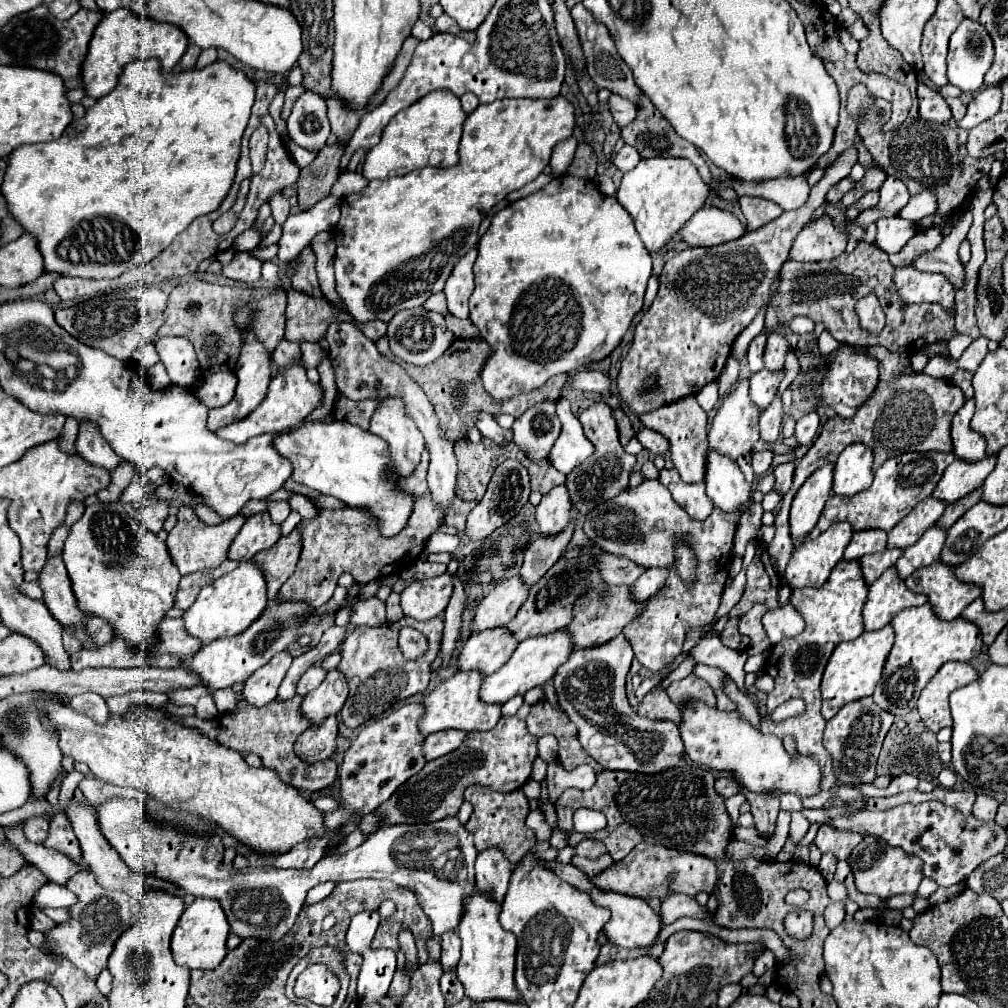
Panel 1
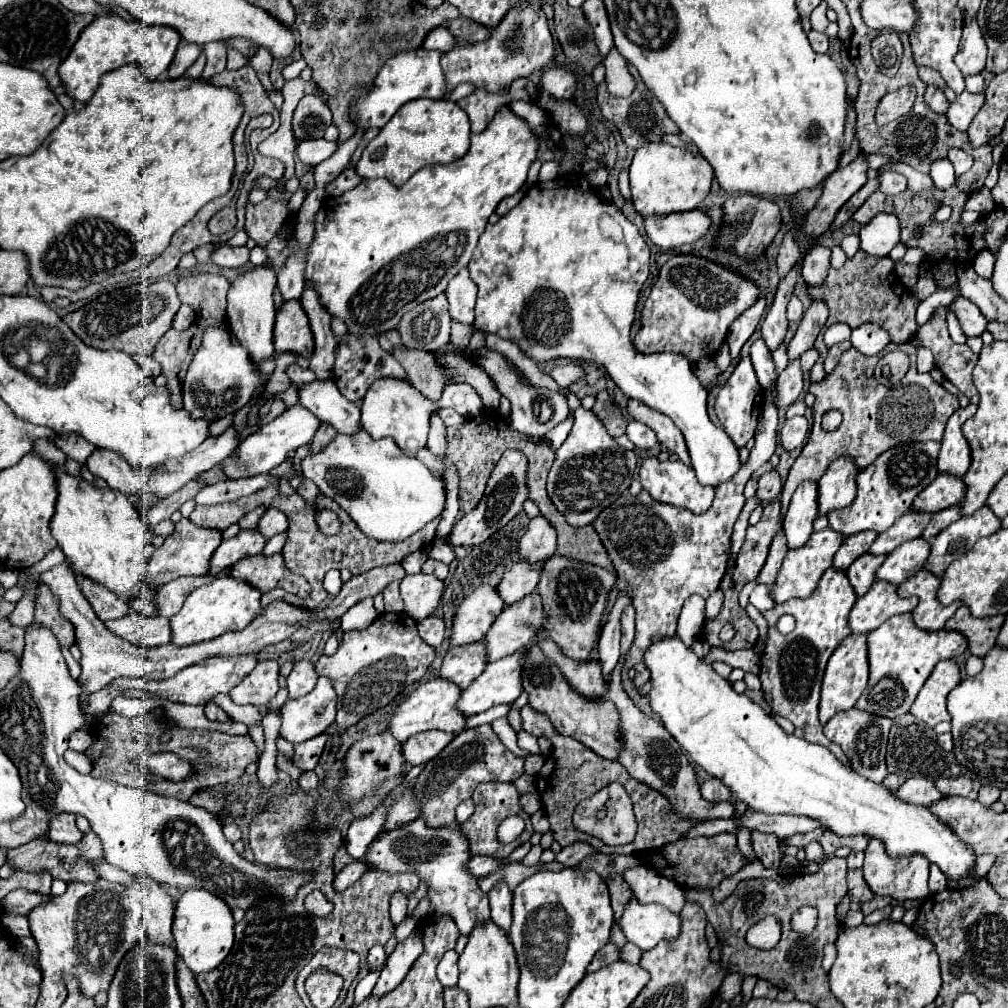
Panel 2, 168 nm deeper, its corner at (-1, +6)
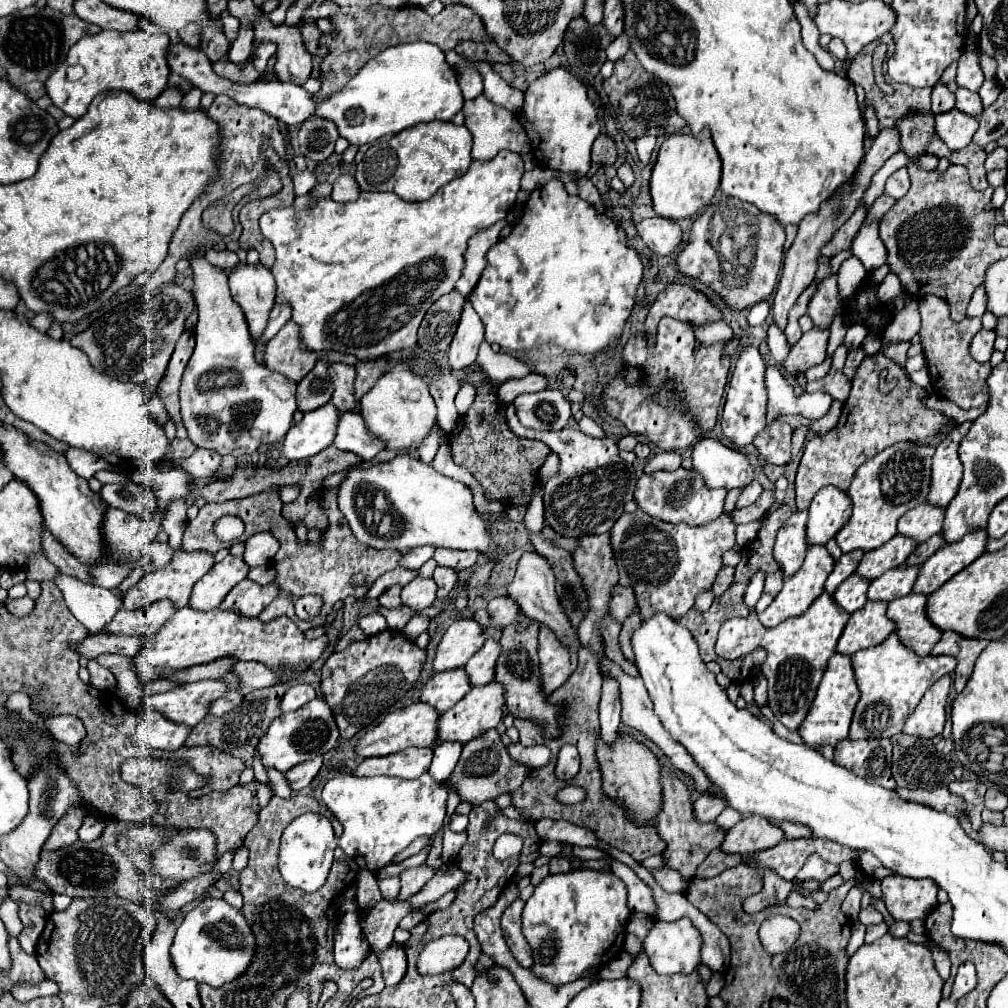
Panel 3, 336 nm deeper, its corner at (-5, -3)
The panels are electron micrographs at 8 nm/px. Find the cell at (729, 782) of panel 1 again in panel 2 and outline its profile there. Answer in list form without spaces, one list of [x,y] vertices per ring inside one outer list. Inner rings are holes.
[[[707,779],[701,785],[701,797],[705,801],[717,803],[717,801],[729,801],[731,799],[731,791],[719,781],[719,779]]]

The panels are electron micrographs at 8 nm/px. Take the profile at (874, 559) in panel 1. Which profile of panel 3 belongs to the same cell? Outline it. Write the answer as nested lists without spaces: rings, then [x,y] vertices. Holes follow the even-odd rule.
[[[853,572],[853,576],[849,576],[849,580],[845,580],[833,594],[833,598],[837,600],[837,604],[841,608],[845,608],[849,614],[853,614],[855,610],[863,608],[867,602],[867,588],[869,588],[869,580],[861,578],[857,572]]]

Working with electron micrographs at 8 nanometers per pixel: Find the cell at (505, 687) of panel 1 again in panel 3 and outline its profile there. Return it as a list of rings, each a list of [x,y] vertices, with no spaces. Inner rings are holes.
[[[489,682],[485,686],[477,686],[473,688],[463,700],[459,700],[453,708],[449,708],[441,720],[439,720],[439,740],[459,740],[459,742],[467,742],[475,736],[481,736],[485,730],[495,728],[501,718],[503,718],[503,710],[505,710],[505,686],[499,682]]]

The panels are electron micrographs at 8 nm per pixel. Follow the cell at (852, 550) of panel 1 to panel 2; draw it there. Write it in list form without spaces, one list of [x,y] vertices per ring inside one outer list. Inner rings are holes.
[[[861,531],[861,533],[855,533],[847,539],[843,539],[839,551],[835,553],[835,559],[833,559],[833,569],[841,569],[845,571],[859,555],[867,553],[873,539],[877,537],[875,531]]]

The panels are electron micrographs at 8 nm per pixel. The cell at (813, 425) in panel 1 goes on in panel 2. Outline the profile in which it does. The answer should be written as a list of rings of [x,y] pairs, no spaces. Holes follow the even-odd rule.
[[[805,417],[785,419],[781,429],[779,429],[779,441],[787,451],[793,451],[793,449],[803,445],[807,431],[809,431],[809,423]]]

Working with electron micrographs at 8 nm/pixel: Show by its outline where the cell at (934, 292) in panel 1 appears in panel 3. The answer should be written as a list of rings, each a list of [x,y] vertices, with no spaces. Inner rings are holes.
[[[981,328],[971,340],[971,346],[969,346],[971,356],[977,362],[987,362],[991,358],[991,352],[993,352],[993,342],[995,342],[995,332]]]

